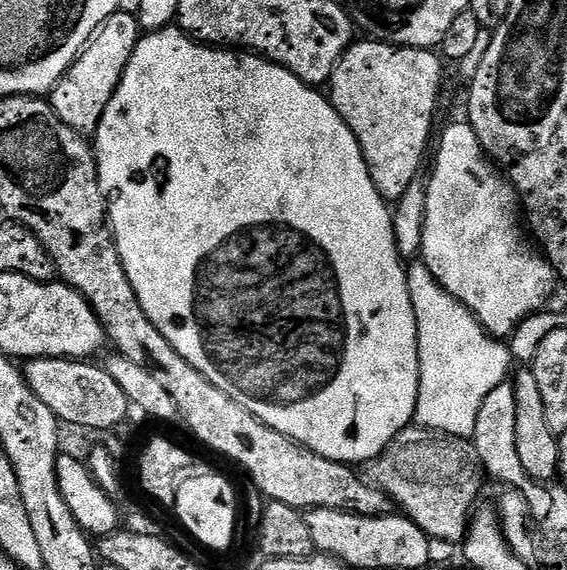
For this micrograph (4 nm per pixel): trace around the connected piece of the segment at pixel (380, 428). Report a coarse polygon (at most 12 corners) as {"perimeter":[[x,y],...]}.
{"perimeter":[[172,26],[93,137],[217,390],[363,466],[414,421],[393,212],[318,87]]}

